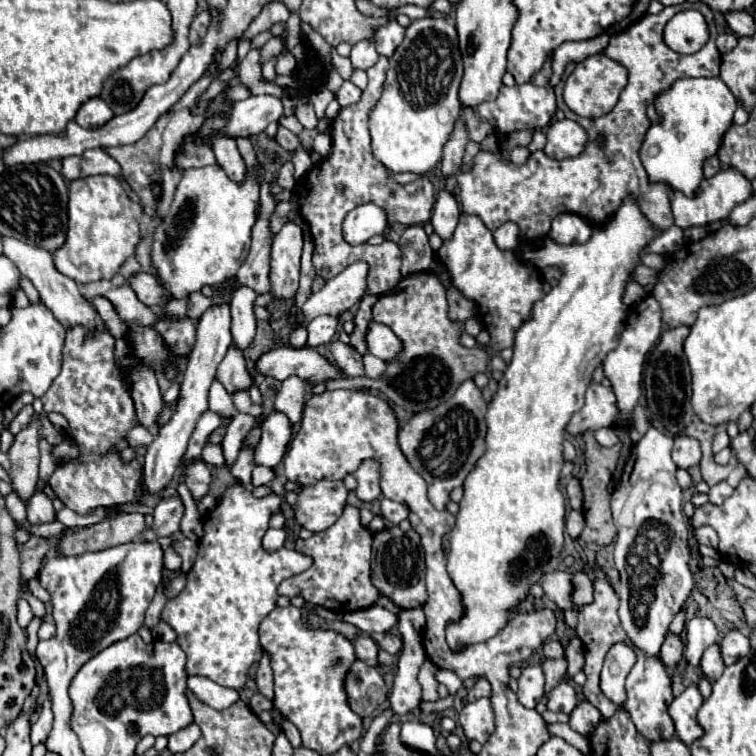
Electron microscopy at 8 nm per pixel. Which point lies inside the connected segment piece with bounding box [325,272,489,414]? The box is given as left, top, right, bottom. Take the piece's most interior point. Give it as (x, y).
(432, 363)

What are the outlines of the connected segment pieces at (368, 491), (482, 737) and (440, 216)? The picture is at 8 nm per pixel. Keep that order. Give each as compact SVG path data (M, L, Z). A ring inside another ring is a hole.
M365 460L353 474L357 478L355 494L361 502L373 502L381 496L379 488L379 464L375 460Z
M479 698L471 704L465 704L461 714L459 714L459 724L463 726L463 732L467 740L477 740L477 742L487 742L487 738L495 730L493 714L491 714L491 702L489 698Z
M447 190L439 192L437 202L433 206L431 224L433 224L435 232L441 236L441 240L451 240L453 238L459 216L461 216L461 210L459 210L459 204L457 204L455 196L449 194Z

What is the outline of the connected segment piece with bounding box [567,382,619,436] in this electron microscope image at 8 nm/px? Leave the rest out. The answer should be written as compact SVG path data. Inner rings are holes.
M591 382L587 388L587 400L585 406L569 420L567 432L577 436L587 430L599 430L605 426L617 426L617 404L615 404L615 394L611 388Z

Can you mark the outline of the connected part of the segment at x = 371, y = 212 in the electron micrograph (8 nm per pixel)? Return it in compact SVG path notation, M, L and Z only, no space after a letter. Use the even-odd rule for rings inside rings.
M367 202L357 206L345 216L343 236L351 246L357 246L365 244L375 234L383 234L385 228L387 228L387 212L381 206Z

